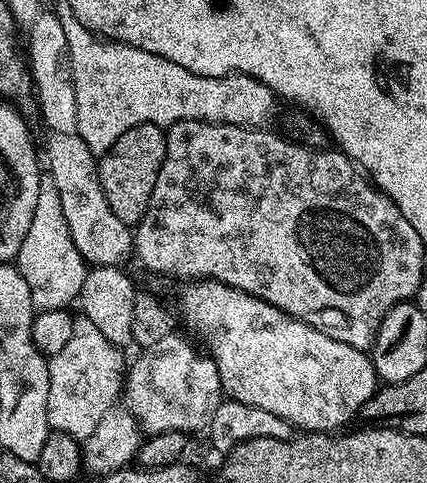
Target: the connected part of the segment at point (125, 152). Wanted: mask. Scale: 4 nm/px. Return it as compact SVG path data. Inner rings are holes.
M142 123L126 131L98 160L101 189L108 199L113 216L128 225L137 225L149 209L157 173L165 161L167 136L164 128L153 123Z

